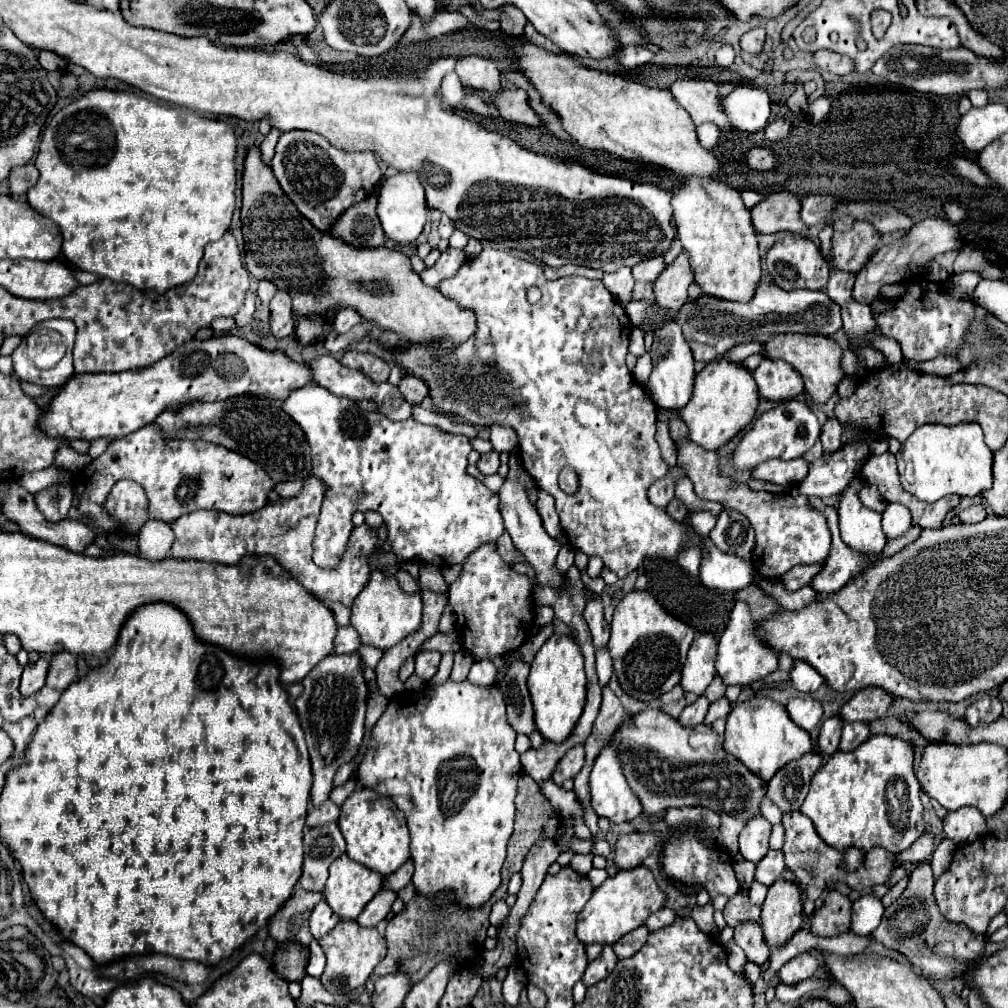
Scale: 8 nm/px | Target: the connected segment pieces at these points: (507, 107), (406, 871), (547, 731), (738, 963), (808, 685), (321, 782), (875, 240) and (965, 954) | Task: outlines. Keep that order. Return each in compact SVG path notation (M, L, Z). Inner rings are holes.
M502 90L494 98L494 104L498 106L504 120L526 124L532 128L544 128L546 126L542 122L542 118L528 104L528 96L524 90Z
M408 860L402 868L398 868L396 872L392 872L390 876L384 878L384 888L398 892L398 890L406 888L406 886L412 882L412 874L414 874L414 866L412 866L412 862Z
M552 634L542 648L536 652L530 664L528 690L534 704L534 720L540 734L550 742L560 742L568 738L576 720L582 714L586 702L586 676L584 676L584 658L578 644L572 636Z
M730 940L730 942L728 942L728 964L730 964L730 968L732 968L734 972L738 973L738 975L746 981L749 988L753 990L751 982L743 972L744 964L746 964L746 962L748 962L748 960L746 960L744 950L742 950L734 940Z
M796 660L790 678L792 678L794 688L800 690L800 692L804 692L804 694L810 694L810 692L818 690L824 684L824 678L806 660Z
M358 652L326 656L320 664L316 664L316 668L312 668L312 672L304 678L302 686L304 692L296 700L296 712L306 732L306 744L312 762L312 806L320 808L326 800L330 800L336 770L342 764L350 762L358 752L364 736L364 716L370 690L362 672Z
M856 220L852 230L834 232L830 256L826 258L826 262L842 272L858 274L876 252L880 240L882 234L870 222Z
M924 862L912 870L908 888L892 906L886 908L880 926L870 936L874 942L880 942L882 946L904 954L910 960L914 972L924 978L930 980L958 978L964 974L970 962L978 960L984 954L986 936L970 932L968 928L964 928L964 924L952 924L944 920L936 908L932 888L934 888L932 870L930 864Z

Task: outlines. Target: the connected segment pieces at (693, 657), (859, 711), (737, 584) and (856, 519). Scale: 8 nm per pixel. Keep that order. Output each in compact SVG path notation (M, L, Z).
M698 634L688 650L686 664L682 668L682 688L686 692L704 694L712 678L716 676L718 640L712 634Z
M868 686L858 690L842 708L840 716L846 722L872 722L878 718L884 718L888 714L888 710L894 704L894 696L890 692L884 692L884 688L876 688L876 686Z
M704 538L700 580L710 590L738 592L754 582L754 568L750 560L728 556L720 552L710 538Z
M858 478L852 480L850 488L842 492L842 502L838 506L840 516L840 536L844 544L856 550L862 558L866 558L866 566L862 572L870 570L876 562L882 560L882 550L886 546L886 536L880 528L880 514L864 508L858 500L858 490L862 482Z

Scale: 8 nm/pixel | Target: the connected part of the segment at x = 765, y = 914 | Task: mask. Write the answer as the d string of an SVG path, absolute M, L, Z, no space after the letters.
M776 880L768 888L768 896L762 904L762 930L766 944L784 946L802 926L802 894L796 884L788 884L786 880Z

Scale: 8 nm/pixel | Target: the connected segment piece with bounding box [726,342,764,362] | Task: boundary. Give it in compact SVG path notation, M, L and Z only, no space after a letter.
M754 342L754 344L738 344L732 352L726 354L728 360L734 360L734 362L742 362L746 356L754 354L754 352L764 352L764 344L762 342Z

